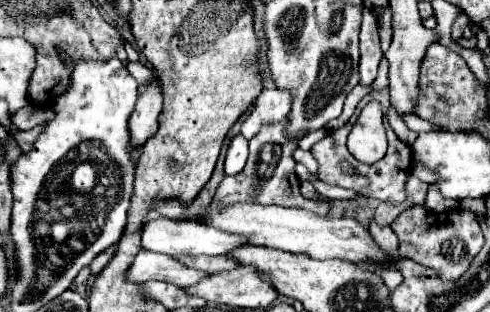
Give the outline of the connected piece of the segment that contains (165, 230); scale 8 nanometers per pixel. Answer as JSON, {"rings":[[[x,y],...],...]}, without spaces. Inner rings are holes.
{"rings":[[[157,217],[153,221],[147,221],[143,231],[141,245],[143,249],[157,251],[157,253],[167,253],[173,257],[179,255],[227,255],[235,251],[235,247],[245,247],[247,239],[239,239],[239,235],[227,235],[227,231],[215,231],[215,227],[207,227],[195,221],[187,219],[163,219]]]}

